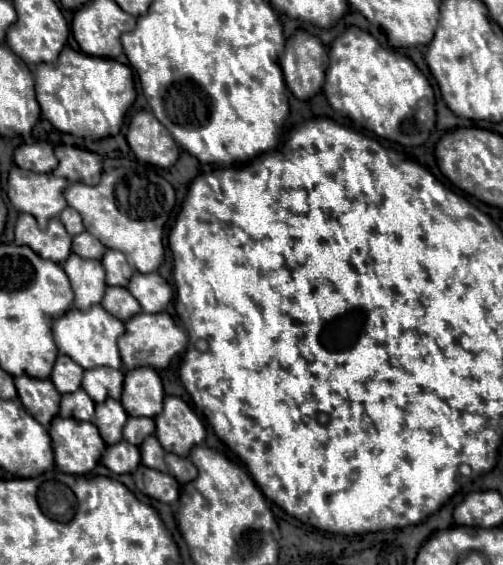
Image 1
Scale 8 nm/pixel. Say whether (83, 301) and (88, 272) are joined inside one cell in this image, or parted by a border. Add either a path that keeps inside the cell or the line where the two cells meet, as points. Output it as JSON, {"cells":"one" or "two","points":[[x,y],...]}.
{"cells":"one","points":[[93,291]]}

